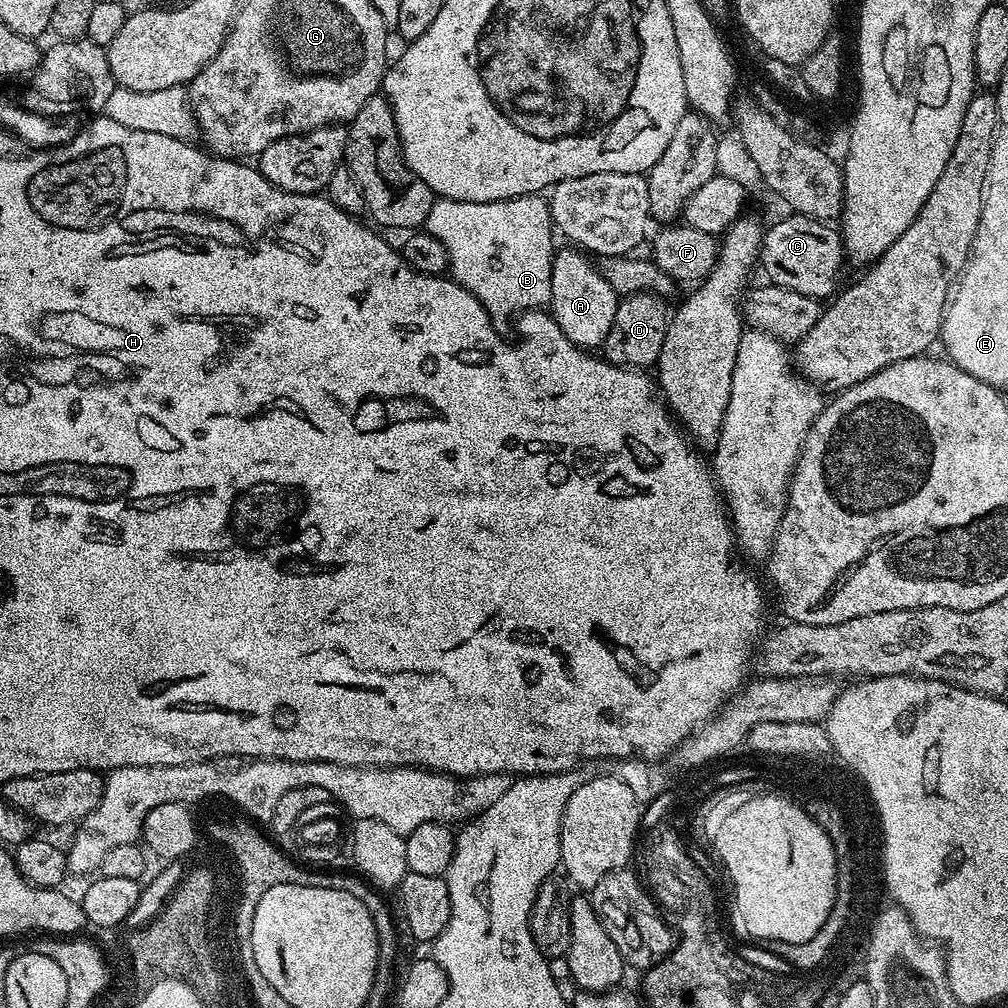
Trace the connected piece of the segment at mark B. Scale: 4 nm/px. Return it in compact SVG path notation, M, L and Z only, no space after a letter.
M436 198L422 224L442 242L451 275L478 297L489 316L499 318L545 307L552 297L554 242L514 244L514 240L496 240L488 218L492 216L488 216L484 203Z

